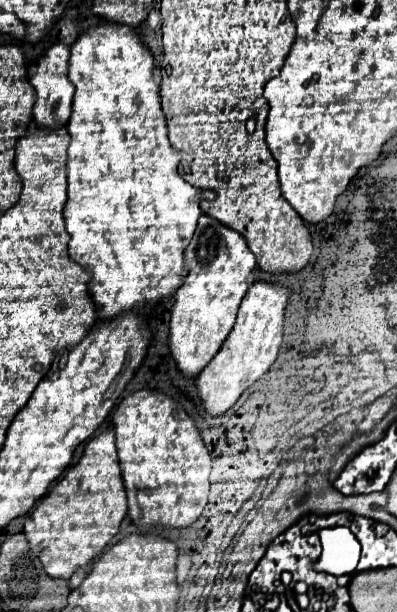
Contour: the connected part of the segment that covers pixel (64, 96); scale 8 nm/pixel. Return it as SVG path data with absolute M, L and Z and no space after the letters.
M56 42L52 44L46 54L38 60L36 72L30 76L30 84L36 90L36 104L34 104L34 118L38 126L52 128L52 124L66 124L70 116L70 104L74 96L74 84L68 80L68 44Z

